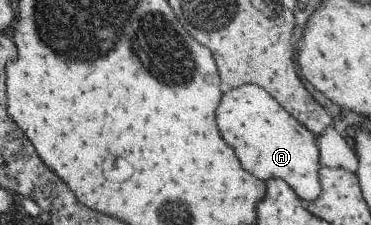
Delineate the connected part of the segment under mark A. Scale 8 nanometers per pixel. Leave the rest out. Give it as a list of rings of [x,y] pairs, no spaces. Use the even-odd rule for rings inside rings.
[[[245,84],[223,89],[215,110],[215,121],[222,140],[234,151],[246,172],[263,182],[269,178],[283,180],[305,205],[319,195],[316,136],[290,116],[263,88]]]

